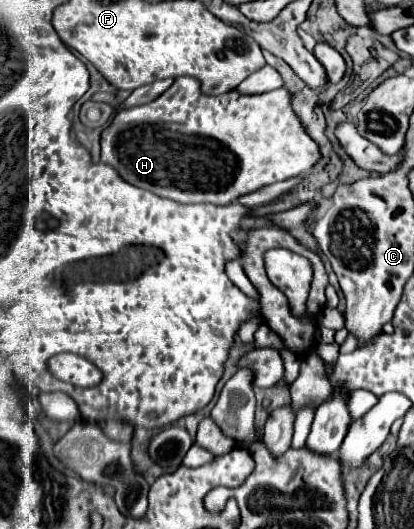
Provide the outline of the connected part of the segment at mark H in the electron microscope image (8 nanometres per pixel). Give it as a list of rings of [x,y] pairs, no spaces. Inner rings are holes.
[[[181,76],[157,100],[119,110],[113,122],[101,132],[103,164],[113,166],[125,182],[175,202],[231,204],[243,194],[307,172],[317,160],[319,148],[305,134],[291,110],[291,94],[285,88],[253,96],[239,94],[237,90],[221,96],[205,96],[195,78]]]

